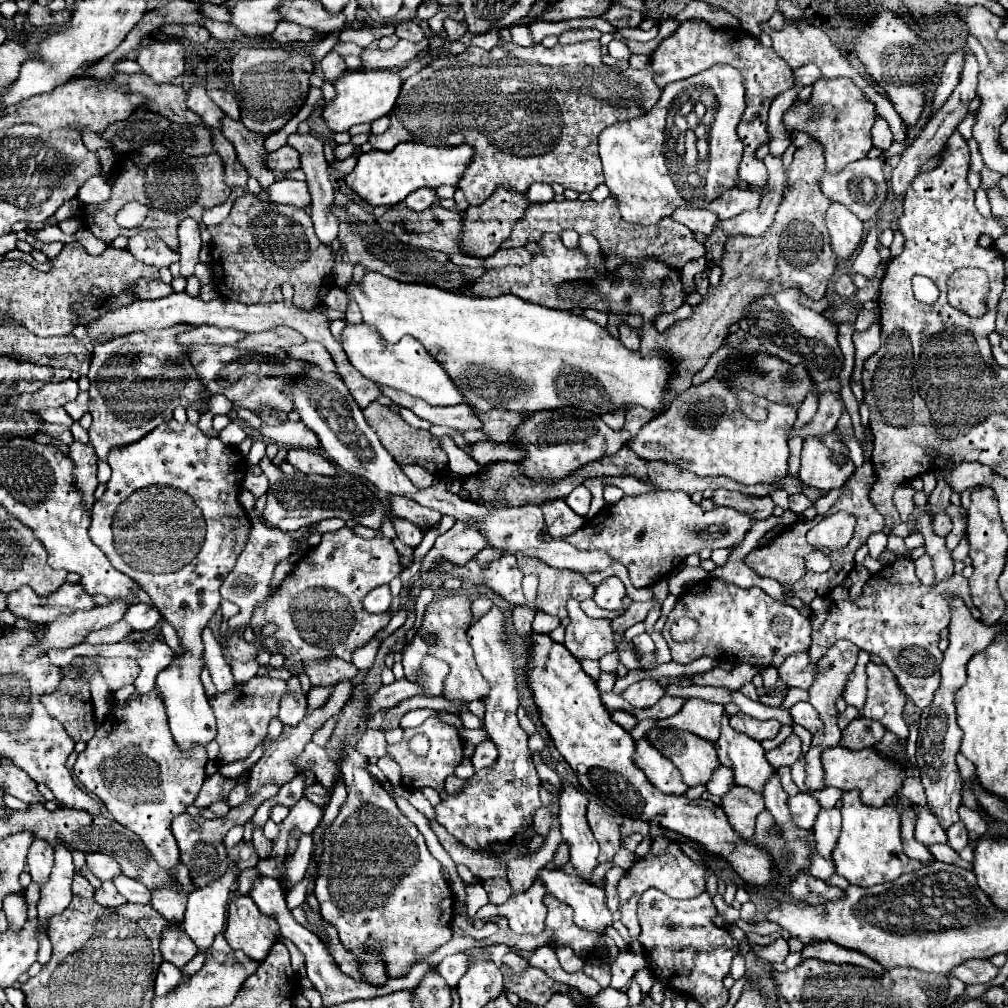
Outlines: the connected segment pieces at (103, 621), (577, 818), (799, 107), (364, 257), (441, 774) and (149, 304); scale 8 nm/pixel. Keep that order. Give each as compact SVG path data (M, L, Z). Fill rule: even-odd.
M112 600L110 604L96 606L90 612L74 612L74 616L58 618L44 628L44 640L38 640L36 646L26 648L24 660L34 660L36 656L46 654L48 648L68 648L80 644L90 630L98 630L122 620L128 606L130 602L126 600Z
M564 762L556 764L556 772L562 776L562 792L560 792L560 832L564 842L570 848L570 862L580 872L580 876L590 882L590 872L596 868L598 856L598 842L594 840L588 822L586 822L586 804L588 796L582 788L572 786L566 780L566 766Z
M848 78L819 79L813 84L813 92L807 101L797 101L783 115L788 132L806 132L824 144L828 172L838 172L846 164L864 158L872 148L870 130L876 120L874 102L870 102L862 90Z
M340 190L334 192L334 204L330 206L330 212L340 222L338 240L342 244L340 248L344 250L344 254L342 254L344 262L362 264L364 270L374 270L374 272L380 272L388 278L400 280L400 282L422 282L422 284L434 282L438 288L444 288L444 290L456 290L466 280L458 272L458 266L454 266L446 254L436 252L436 250L408 246L408 244L392 238L384 228L378 226L374 214L370 210L366 210L364 204L354 202L346 194L342 194Z
M430 716L428 720L424 720L422 726L418 728L406 728L404 730L404 738L394 744L394 746L388 746L388 754L398 762L400 770L402 770L402 786L404 788L412 788L412 790L418 790L418 788L424 788L424 786L430 786L434 788L436 792L442 792L444 790L444 780L454 774L456 766L460 764L462 760L462 752L464 752L464 744L458 736L458 730L454 726L448 726L446 722L442 722L440 718L436 716ZM416 734L424 734L428 740L430 740L430 750L426 756L418 756L410 750L410 740L416 736Z
M290 284L282 286L284 294L284 302L272 302L272 304L242 304L242 302L234 302L234 300L226 300L226 298L216 298L210 302L202 302L198 298L192 298L190 294L182 292L182 294L170 294L166 298L158 298L158 300L136 300L132 304L120 306L114 312L106 312L100 318L90 320L90 324L86 324L86 334L88 334L88 344L96 346L100 342L118 338L118 336L126 336L130 332L144 332L144 330L152 330L152 328L172 328L178 324L210 324L210 326L218 326L218 328L232 328L232 330L240 330L240 332L262 332L268 330L272 326L290 326L294 330L298 330L306 340L314 340L320 342L332 356L338 372L342 374L342 380L346 382L348 390L352 392L356 404L360 408L366 408L372 400L376 400L380 396L380 390L376 388L374 382L366 380L348 360L346 354L342 352L342 346L332 338L330 330L328 330L328 322L322 316L320 308L314 308L310 312L300 310L292 304L294 291Z

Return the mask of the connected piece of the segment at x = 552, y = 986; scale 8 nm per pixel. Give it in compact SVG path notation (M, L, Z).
M500 966L500 970L504 972L506 990L518 994L528 1004L546 1004L554 992L568 992L564 984L554 982L542 970L532 966L528 966L522 974L516 974L508 966Z

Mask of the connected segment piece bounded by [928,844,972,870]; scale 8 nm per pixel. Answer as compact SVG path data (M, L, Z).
M932 844L932 846L928 846L928 850L932 852L932 856L936 858L936 860L940 860L940 862L948 862L948 864L956 864L956 866L962 866L962 868L972 868L972 864L970 862L966 862L966 860L962 860L960 858L960 854L958 852L954 852L948 844Z

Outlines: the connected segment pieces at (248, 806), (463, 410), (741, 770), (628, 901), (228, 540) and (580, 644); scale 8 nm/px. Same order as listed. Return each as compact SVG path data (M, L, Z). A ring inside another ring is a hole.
M264 786L258 796L252 800L252 802L244 802L240 808L232 808L224 818L216 818L216 820L206 820L206 818L194 818L190 816L188 812L184 812L182 816L176 816L172 820L172 834L178 842L178 848L180 848L180 860L188 866L190 870L190 876L194 880L194 886L204 886L208 884L210 880L214 880L218 874L222 874L222 870L226 870L226 864L230 860L234 860L238 864L238 870L244 870L244 868L250 868L250 866L256 866L258 864L258 856L256 856L256 850L252 844L246 844L246 842L240 842L238 846L234 846L232 850L226 850L222 840L226 836L226 832L232 828L232 826L244 826L254 810L258 808L258 804L262 804L266 798L274 796L278 792L278 786Z
M378 384L384 396L388 396L394 404L412 410L418 418L428 420L430 424L448 426L454 430L478 430L482 422L476 418L472 408L468 404L456 404L456 406L432 406L426 404L406 392L398 392L396 388L386 388L384 384Z
M724 714L722 734L714 746L718 750L718 760L724 766L732 768L734 782L738 786L762 794L766 780L770 780L770 776L776 774L764 758L762 744L746 734L732 730L728 724L728 714Z
M658 836L652 840L652 850L648 852L648 856L644 856L642 860L634 862L632 868L622 876L622 880L618 882L618 896L620 896L620 914L621 922L628 928L632 938L638 937L640 934L640 925L637 918L637 907L640 896L648 890L648 888L658 888L662 892L666 892L672 898L694 898L698 894L702 894L706 890L706 876L708 870L704 864L694 862L692 858L688 858L680 844L666 838L666 836Z
M158 426L142 440L126 448L114 448L108 454L108 464L112 468L112 478L106 484L104 496L92 508L90 538L108 556L116 570L124 572L142 586L142 590L158 606L160 614L176 628L186 654L176 656L176 660L156 676L156 688L162 696L170 732L178 748L190 750L198 744L206 746L216 738L216 720L200 682L204 654L200 632L218 610L218 590L222 580L232 572L248 538L250 518L238 502L238 492L246 476L246 462L238 450L222 444L216 436L206 436L196 426L180 430L172 426ZM148 486L168 486L168 492L136 492Z
M570 598L568 604L568 618L570 624L566 626L566 640L564 646L576 656L576 658L594 658L614 652L614 632L610 628L610 620L594 620L588 618L580 602Z

